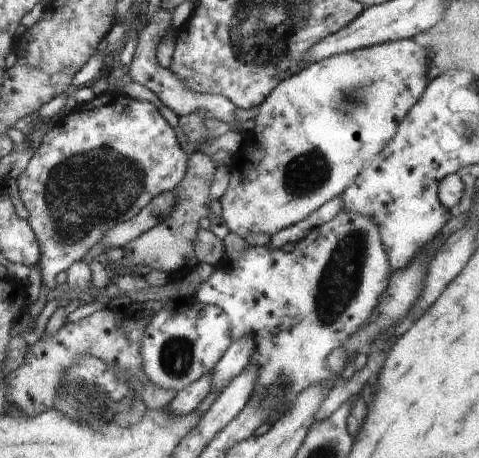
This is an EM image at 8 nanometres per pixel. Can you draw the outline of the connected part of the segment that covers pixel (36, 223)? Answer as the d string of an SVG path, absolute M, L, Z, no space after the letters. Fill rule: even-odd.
M109 90L96 96L91 102L76 104L71 114L68 114L62 121L54 124L54 126L49 129L50 130L44 134L44 138L42 138L40 148L34 152L32 159L28 162L28 167L19 177L15 178L18 184L20 198L24 203L24 208L28 210L28 225L34 229L34 234L39 245L42 247L42 256L38 266L40 266L40 270L42 271L42 285L43 283L46 284L45 286L48 291L57 286L55 282L57 274L67 271L73 263L80 261L82 257L84 257L84 254L86 254L102 236L105 236L111 231L112 228L128 220L135 219L135 217L147 207L148 202L157 195L167 191L174 191L188 171L190 156L187 152L182 150L174 128L169 126L168 122L162 117L162 114L160 114L154 104L134 100L122 92L116 92L115 90Z

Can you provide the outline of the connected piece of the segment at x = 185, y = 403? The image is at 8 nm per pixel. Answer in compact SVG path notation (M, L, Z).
M212 372L204 374L198 381L192 382L189 386L176 392L169 411L176 415L188 415L199 408L202 400L208 396L213 386Z

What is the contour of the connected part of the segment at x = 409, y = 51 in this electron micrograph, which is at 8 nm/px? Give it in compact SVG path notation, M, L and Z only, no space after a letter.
M395 40L379 44L378 46L371 46L370 48L361 48L354 52L341 53L319 62L310 63L295 76L282 80L282 82L276 85L267 97L267 100L264 100L264 103L258 106L258 116L255 118L256 127L249 133L249 136L254 136L254 142L250 144L246 154L248 154L248 158L256 156L256 162L254 162L256 166L244 166L242 172L240 172L242 178L230 177L228 189L220 200L222 204L222 217L230 231L235 232L236 235L240 235L242 238L254 233L264 233L270 236L276 235L280 230L305 220L327 201L342 195L352 180L363 170L363 167L376 154L382 152L382 148L392 140L401 120L404 120L404 117L412 106L416 104L416 101L420 100L429 83L428 71L431 68L430 60L432 60L432 56L434 56L434 52L430 48L424 48L424 46L416 44L415 40Z

